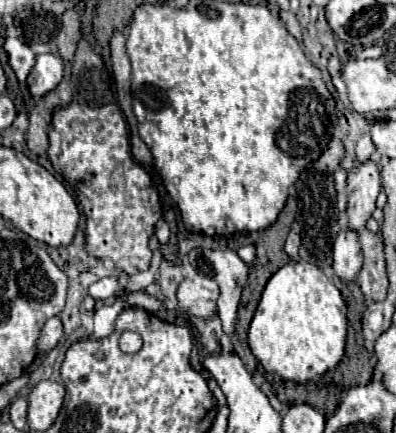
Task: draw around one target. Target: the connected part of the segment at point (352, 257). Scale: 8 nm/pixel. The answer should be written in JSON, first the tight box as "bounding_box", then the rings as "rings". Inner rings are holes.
{"bounding_box":[333,229,361,281],"rings":[[[341,229],[333,241],[333,269],[343,281],[353,281],[361,269],[361,245],[355,229]]]}

